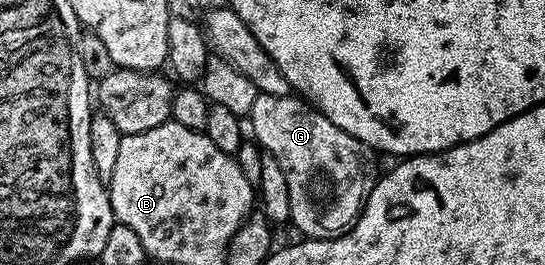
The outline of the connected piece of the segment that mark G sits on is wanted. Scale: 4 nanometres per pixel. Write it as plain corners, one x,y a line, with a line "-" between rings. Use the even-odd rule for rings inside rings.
259,93
256,96
256,104
252,104
250,109
248,126
249,129
250,126
254,129
253,141
265,153
276,156
284,177
288,179
290,222
302,233
299,235
306,238
336,238
339,234
347,233
362,213
362,205
366,203
366,198
374,187
375,151
363,146
360,140
356,140
348,132
336,128
332,120
325,118
309,102
290,94
272,96

